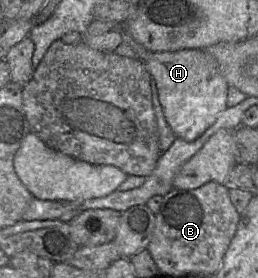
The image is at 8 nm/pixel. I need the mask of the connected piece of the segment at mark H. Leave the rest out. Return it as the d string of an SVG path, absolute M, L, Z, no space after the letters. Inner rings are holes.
M205 49L151 52L142 62L156 84L163 114L177 137L194 141L227 108L229 85L218 62Z

